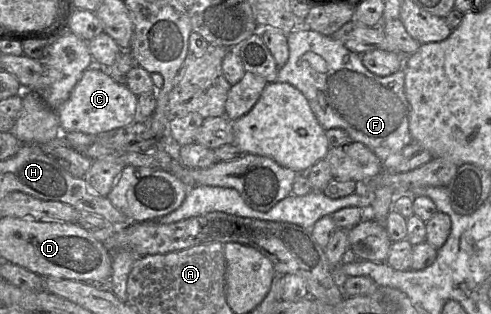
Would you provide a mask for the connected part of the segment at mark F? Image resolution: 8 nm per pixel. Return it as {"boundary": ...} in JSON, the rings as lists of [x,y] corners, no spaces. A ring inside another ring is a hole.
{"boundary":[[[305,19],[302,28],[290,31],[286,35],[286,38],[288,42],[289,57],[287,62],[278,69],[276,81],[289,83],[303,93],[303,95],[308,100],[308,103],[316,119],[324,130],[329,130],[332,128],[341,128],[346,130],[352,142],[361,142],[367,146],[379,158],[379,160],[382,162],[382,165],[383,161],[385,161],[389,156],[400,152],[406,145],[412,142],[412,137],[409,130],[409,103],[405,94],[405,72],[403,68],[388,76],[378,76],[370,72],[363,65],[361,55],[347,49],[339,40],[335,39],[333,36],[324,35],[309,29],[305,25]]]}

